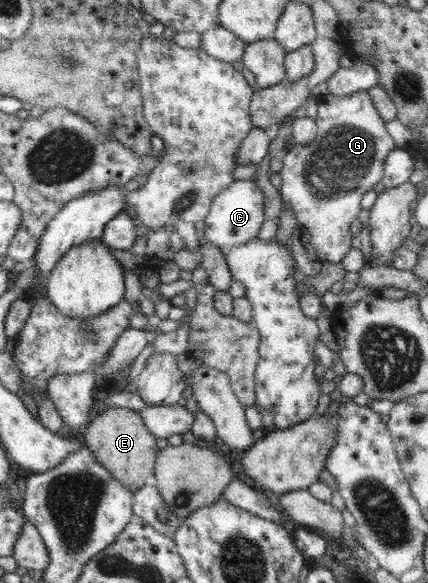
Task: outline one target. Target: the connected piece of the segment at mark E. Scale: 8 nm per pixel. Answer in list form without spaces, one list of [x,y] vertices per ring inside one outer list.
[[[109,407],[83,430],[85,446],[123,487],[131,491],[141,489],[154,477],[158,447],[156,436],[147,430],[141,415],[133,409]]]

